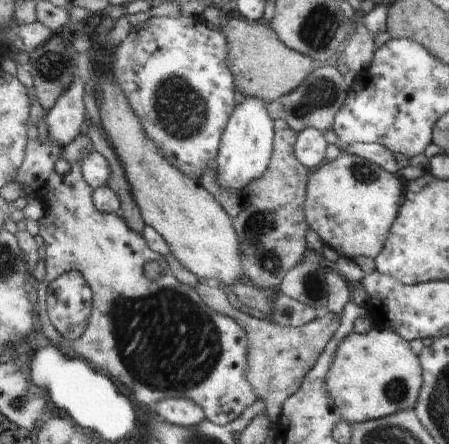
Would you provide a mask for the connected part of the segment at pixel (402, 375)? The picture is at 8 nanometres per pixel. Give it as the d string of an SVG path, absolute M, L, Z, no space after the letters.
M373 326L366 333L350 332L337 345L333 365L325 380L340 417L349 424L355 424L388 417L390 414L399 413L400 410L413 408L423 390L423 366L419 366L419 361L407 340L395 331Z

